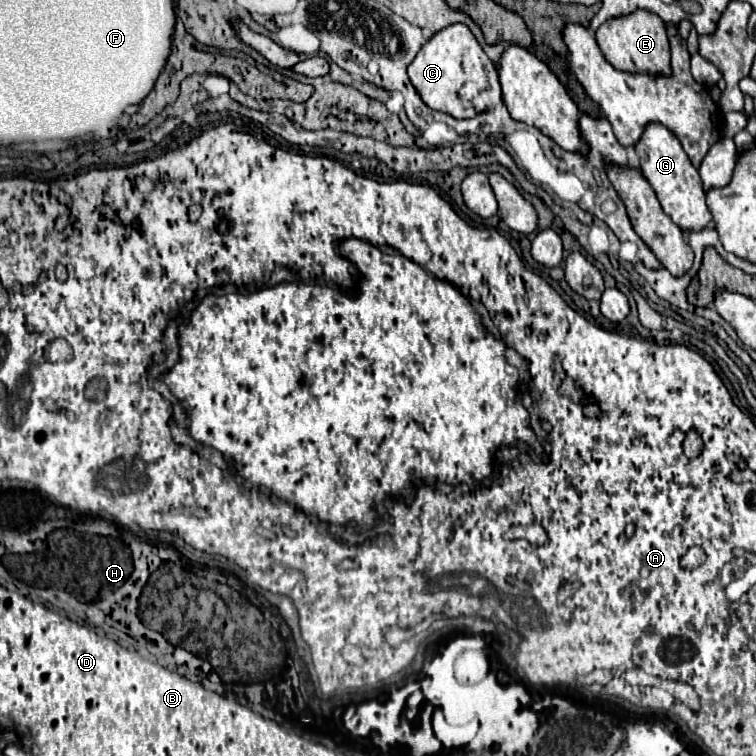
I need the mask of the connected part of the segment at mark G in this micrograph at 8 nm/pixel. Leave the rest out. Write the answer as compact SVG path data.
M649 124L635 146L641 158L641 170L651 188L655 190L663 210L673 218L673 222L685 232L697 232L707 228L711 222L711 212L705 204L705 192L701 186L701 178L697 168L691 164L689 156L681 148L681 142L663 126L663 124Z

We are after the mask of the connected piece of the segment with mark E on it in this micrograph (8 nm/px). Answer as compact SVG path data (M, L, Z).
M637 10L629 16L621 16L621 18L613 18L613 20L607 20L599 30L597 30L597 44L603 52L603 56L607 58L607 62L621 70L621 72L631 72L631 74L645 74L649 72L649 76L669 76L671 74L671 64L669 64L669 58L671 58L671 52L669 52L669 38L667 38L667 32L665 32L665 24L661 22L659 16L647 12L647 10Z

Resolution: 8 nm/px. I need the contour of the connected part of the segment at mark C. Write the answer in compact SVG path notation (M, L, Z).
M451 24L439 30L431 40L427 40L409 66L409 80L415 86L421 100L425 100L425 104L431 110L451 114L453 118L475 118L477 114L489 112L495 104L501 102L501 84L497 78L497 66L487 58L487 54L483 52L483 48L479 46L479 42L465 24Z

